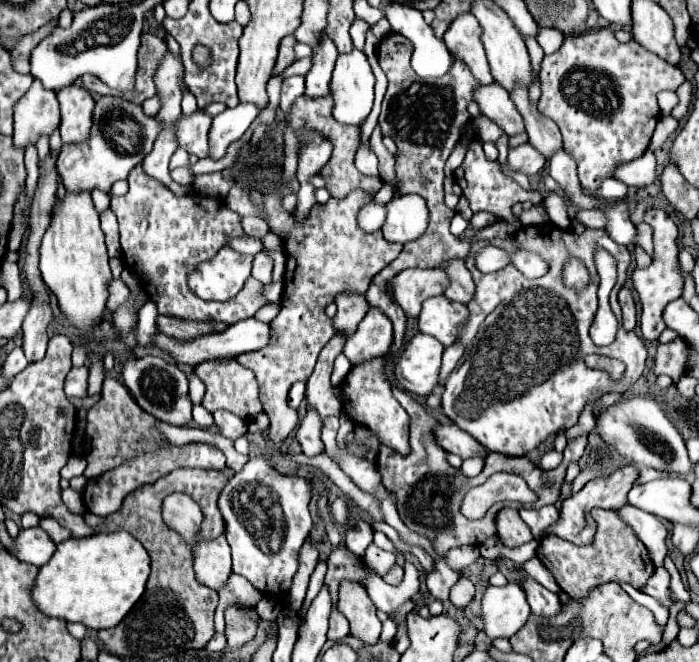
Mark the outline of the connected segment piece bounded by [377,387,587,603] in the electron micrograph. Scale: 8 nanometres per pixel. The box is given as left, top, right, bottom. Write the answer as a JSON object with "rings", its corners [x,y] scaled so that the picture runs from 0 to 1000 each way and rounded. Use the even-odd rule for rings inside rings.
{"rings":[[[562,585],[562,594],[568,600],[568,606],[577,612],[577,618],[585,624],[588,630],[588,663],[585,663],[585,672],[588,672],[588,684],[585,687],[571,687],[565,684],[562,678],[557,678],[554,672],[545,672],[542,675],[542,690],[539,690],[539,708],[545,715],[545,721],[551,718],[551,727],[548,733],[565,745],[568,751],[568,769],[571,769],[571,778],[574,778],[574,787],[594,805],[611,811],[617,820],[619,820],[619,829],[625,832],[625,841],[619,844],[619,863],[611,866],[611,890],[614,896],[628,905],[628,908],[642,908],[642,890],[654,881],[654,875],[660,872],[657,863],[645,860],[637,847],[637,838],[642,829],[648,826],[657,826],[657,823],[685,823],[685,817],[694,817],[700,808],[708,805],[708,796],[705,796],[705,784],[708,784],[708,775],[720,766],[725,766],[725,760],[714,760],[708,766],[702,766],[697,772],[697,781],[691,784],[682,784],[682,787],[671,787],[668,781],[660,778],[657,772],[657,763],[665,751],[665,745],[674,739],[674,736],[682,736],[688,730],[694,730],[705,715],[711,711],[734,711],[740,718],[751,718],[751,724],[757,727],[760,736],[774,736],[774,757],[783,757],[783,760],[794,760],[797,751],[800,751],[800,736],[803,736],[803,727],[808,721],[808,708],[814,702],[814,696],[828,696],[828,690],[834,687],[834,675],[837,675],[837,657],[831,660],[823,660],[811,669],[808,675],[808,693],[805,699],[791,708],[791,711],[783,711],[783,718],[765,702],[760,699],[757,690],[722,690],[722,687],[711,687],[711,684],[700,684],[697,690],[697,699],[694,699],[694,708],[685,721],[665,721],[657,708],[648,708],[639,693],[637,693],[637,681],[619,666],[619,642],[625,639],[611,621],[605,612],[599,612],[588,597],[582,597],[577,588],[568,588]]]}

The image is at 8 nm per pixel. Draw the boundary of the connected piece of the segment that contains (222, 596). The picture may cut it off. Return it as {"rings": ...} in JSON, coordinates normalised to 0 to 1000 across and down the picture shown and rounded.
{"rings":[[[330,869],[322,890],[313,896],[313,917],[308,923],[308,953],[310,956],[322,956],[322,938],[319,938],[319,926],[322,917],[328,911],[342,911],[351,917],[362,917],[371,911],[371,905],[376,902],[376,896],[371,890],[362,890],[362,884],[345,872],[345,869]]]}

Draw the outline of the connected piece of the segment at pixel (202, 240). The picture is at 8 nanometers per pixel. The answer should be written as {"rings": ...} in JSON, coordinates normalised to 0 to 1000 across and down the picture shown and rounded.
{"rings":[[[202,249],[185,261],[185,292],[159,301],[159,316],[170,331],[173,376],[179,400],[199,418],[216,455],[225,458],[227,473],[276,485],[319,485],[339,488],[365,476],[379,461],[371,449],[375,427],[356,418],[339,449],[322,458],[299,458],[282,452],[268,431],[268,415],[290,394],[302,391],[328,358],[345,358],[345,328],[322,313],[319,304],[293,301],[280,290],[265,301],[250,298],[233,276],[210,267]]]}

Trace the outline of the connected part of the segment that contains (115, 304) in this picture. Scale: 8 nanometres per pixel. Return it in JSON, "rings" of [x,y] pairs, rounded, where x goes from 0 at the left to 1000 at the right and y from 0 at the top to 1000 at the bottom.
{"rings":[[[162,421],[156,427],[156,452],[153,452],[153,467],[162,473],[167,470],[179,455],[185,455],[187,449],[187,437],[173,424],[173,421]]]}

